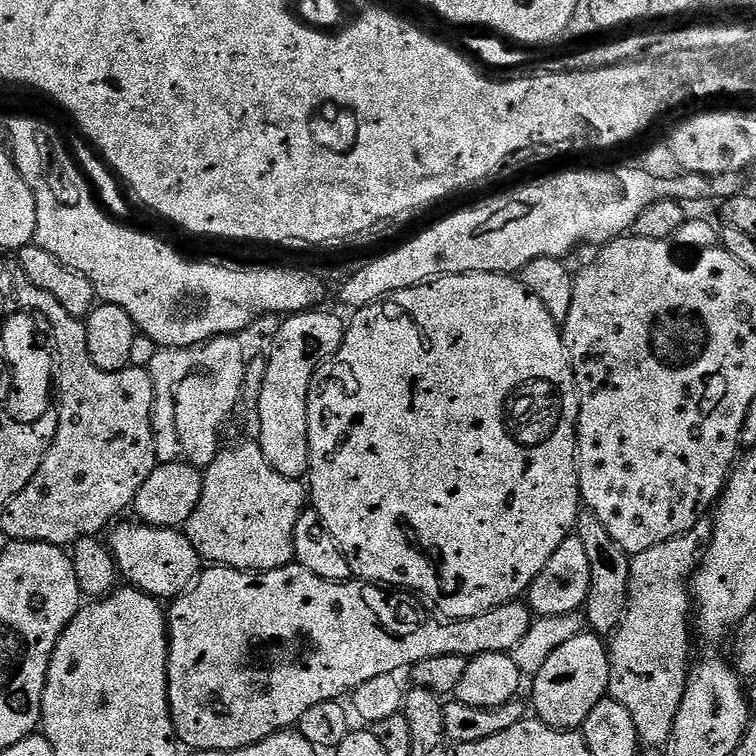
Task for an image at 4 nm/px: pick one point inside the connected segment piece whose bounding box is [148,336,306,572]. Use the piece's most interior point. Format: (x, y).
(245, 519)

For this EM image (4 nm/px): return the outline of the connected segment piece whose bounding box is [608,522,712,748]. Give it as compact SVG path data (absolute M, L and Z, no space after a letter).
M701 522L694 525L688 532L683 532L680 536L670 538L658 546L650 546L650 550L642 550L635 553L630 560L630 580L628 582L628 608L624 611L622 622L616 627L616 631L610 637L610 647L608 648L608 661L610 662L610 682L608 683L608 696L617 700L622 706L626 706L630 718L634 718L634 730L638 730L641 745L652 748L667 745L668 740L672 737L674 730L674 718L678 714L678 706L682 704L686 682L690 671L690 659L688 655L692 652L692 636L688 633L688 624L690 628L690 581L692 573L698 567L698 561L705 551L706 545L712 539L712 530L707 523Z

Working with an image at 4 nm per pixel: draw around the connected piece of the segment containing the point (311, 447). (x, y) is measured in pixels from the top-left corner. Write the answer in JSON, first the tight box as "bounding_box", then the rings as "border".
{"bounding_box":[306,272,582,620],"border":[[[471,272],[465,276],[439,276],[436,280],[428,281],[427,284],[418,284],[415,288],[393,292],[391,296],[386,296],[383,300],[377,300],[376,303],[359,309],[353,316],[356,317],[352,321],[350,319],[347,321],[342,346],[316,369],[308,391],[308,475],[306,484],[310,489],[311,511],[318,514],[318,518],[326,526],[330,538],[334,538],[338,550],[342,550],[352,575],[357,581],[367,582],[372,586],[393,584],[396,587],[393,589],[407,590],[409,593],[417,592],[421,596],[417,596],[421,601],[427,602],[437,613],[440,611],[439,615],[448,620],[474,618],[491,608],[519,601],[527,593],[534,578],[538,578],[538,574],[542,574],[542,566],[546,566],[546,562],[550,562],[550,554],[554,554],[554,550],[558,550],[558,546],[562,546],[562,542],[567,536],[573,535],[576,519],[582,511],[580,479],[576,473],[576,423],[580,417],[580,393],[576,390],[576,375],[572,372],[572,365],[568,362],[568,352],[564,348],[561,325],[556,324],[554,318],[550,318],[550,314],[546,314],[546,306],[542,306],[542,302],[538,302],[538,298],[534,298],[534,294],[530,294],[515,275],[498,272]]]}

